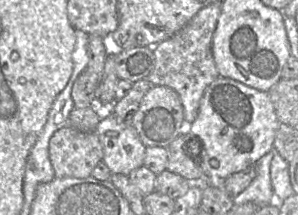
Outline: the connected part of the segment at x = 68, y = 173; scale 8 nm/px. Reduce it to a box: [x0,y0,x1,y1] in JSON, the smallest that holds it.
[49,127,103,178]

